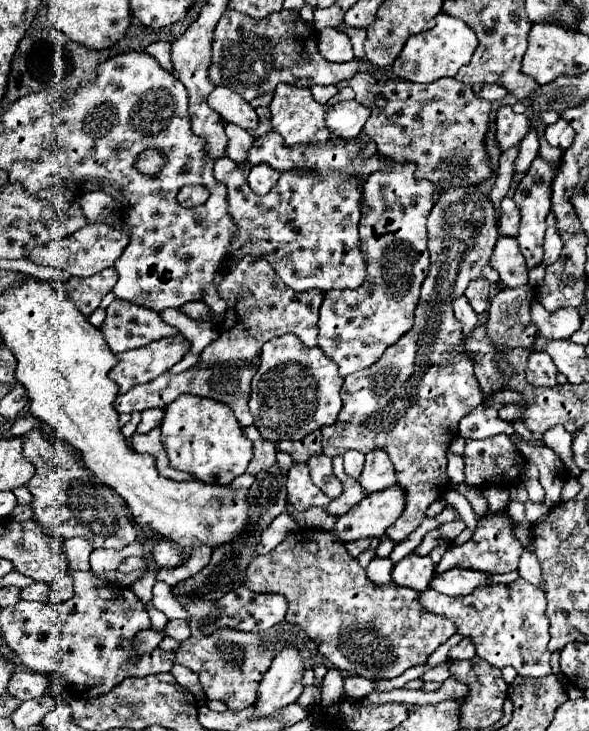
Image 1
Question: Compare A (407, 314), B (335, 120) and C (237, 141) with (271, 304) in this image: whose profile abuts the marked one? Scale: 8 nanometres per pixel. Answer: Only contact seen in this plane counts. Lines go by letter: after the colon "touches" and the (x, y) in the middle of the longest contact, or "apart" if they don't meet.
A: touches (318, 319)
B: apart
C: apart

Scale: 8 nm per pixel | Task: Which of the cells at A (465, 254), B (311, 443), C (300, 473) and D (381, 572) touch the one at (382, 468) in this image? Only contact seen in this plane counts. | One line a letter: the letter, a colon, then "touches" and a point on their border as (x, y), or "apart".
A: touches (388, 456)
B: apart
C: apart
D: apart

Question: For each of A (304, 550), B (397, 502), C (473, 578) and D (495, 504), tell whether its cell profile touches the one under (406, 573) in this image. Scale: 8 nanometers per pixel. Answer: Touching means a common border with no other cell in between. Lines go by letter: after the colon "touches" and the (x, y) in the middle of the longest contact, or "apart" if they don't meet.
A: touches (405, 586)
B: apart
C: touches (430, 580)
D: apart

